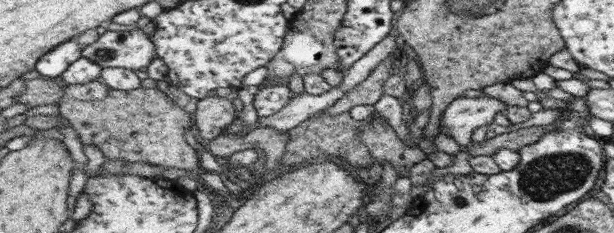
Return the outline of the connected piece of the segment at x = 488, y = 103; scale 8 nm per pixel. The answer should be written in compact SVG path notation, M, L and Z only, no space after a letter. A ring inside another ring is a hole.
M486 93L475 98L458 97L443 112L440 132L454 139L461 151L466 153L466 148L471 144L473 130L483 124L489 125L499 112L505 115L507 109L509 104Z

